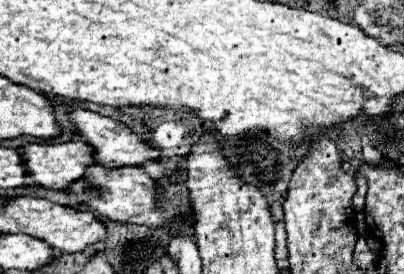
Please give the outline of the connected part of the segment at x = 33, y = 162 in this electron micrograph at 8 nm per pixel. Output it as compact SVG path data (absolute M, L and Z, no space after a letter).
M68 141L68 143L28 143L22 149L26 167L28 167L28 177L46 189L58 189L58 191L68 191L72 183L78 179L84 179L86 169L96 161L94 157L94 147L86 145L82 141Z

